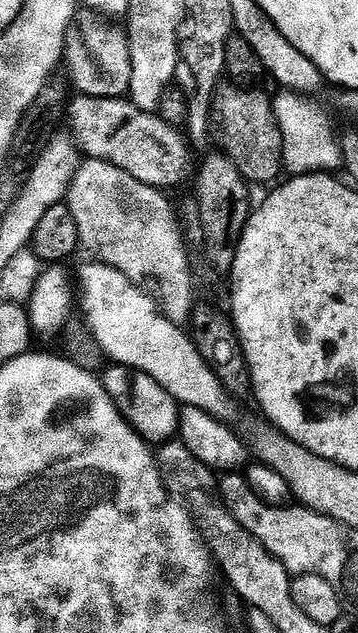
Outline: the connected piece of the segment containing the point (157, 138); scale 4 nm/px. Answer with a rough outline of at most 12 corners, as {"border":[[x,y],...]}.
{"border":[[78,95],[70,139],[160,190],[182,133],[130,99]]}

